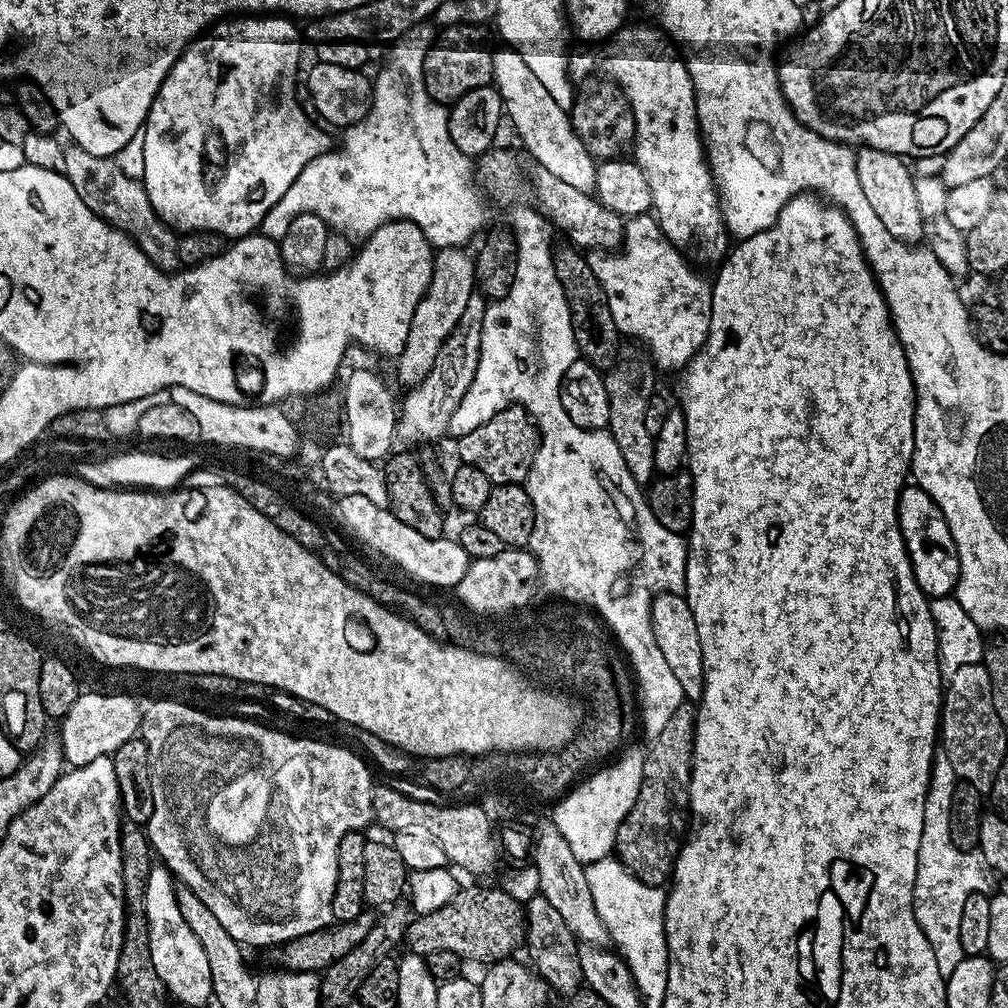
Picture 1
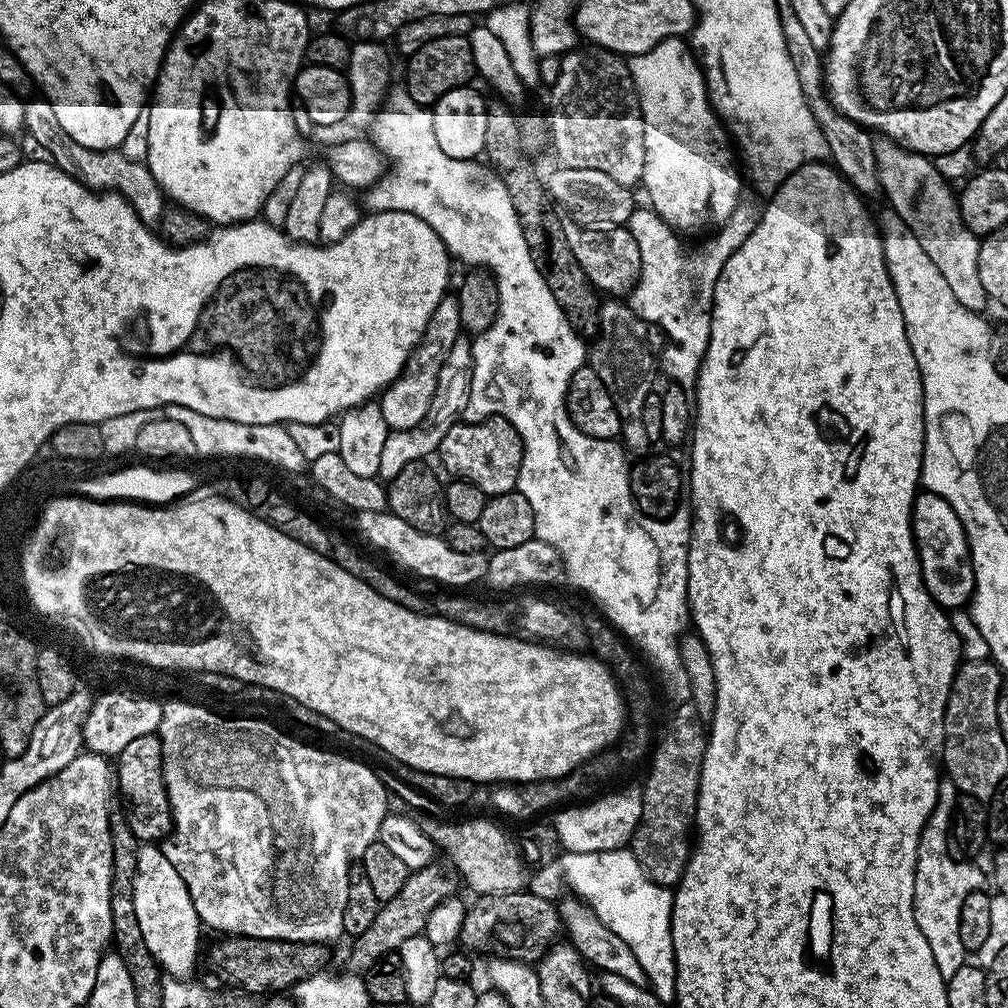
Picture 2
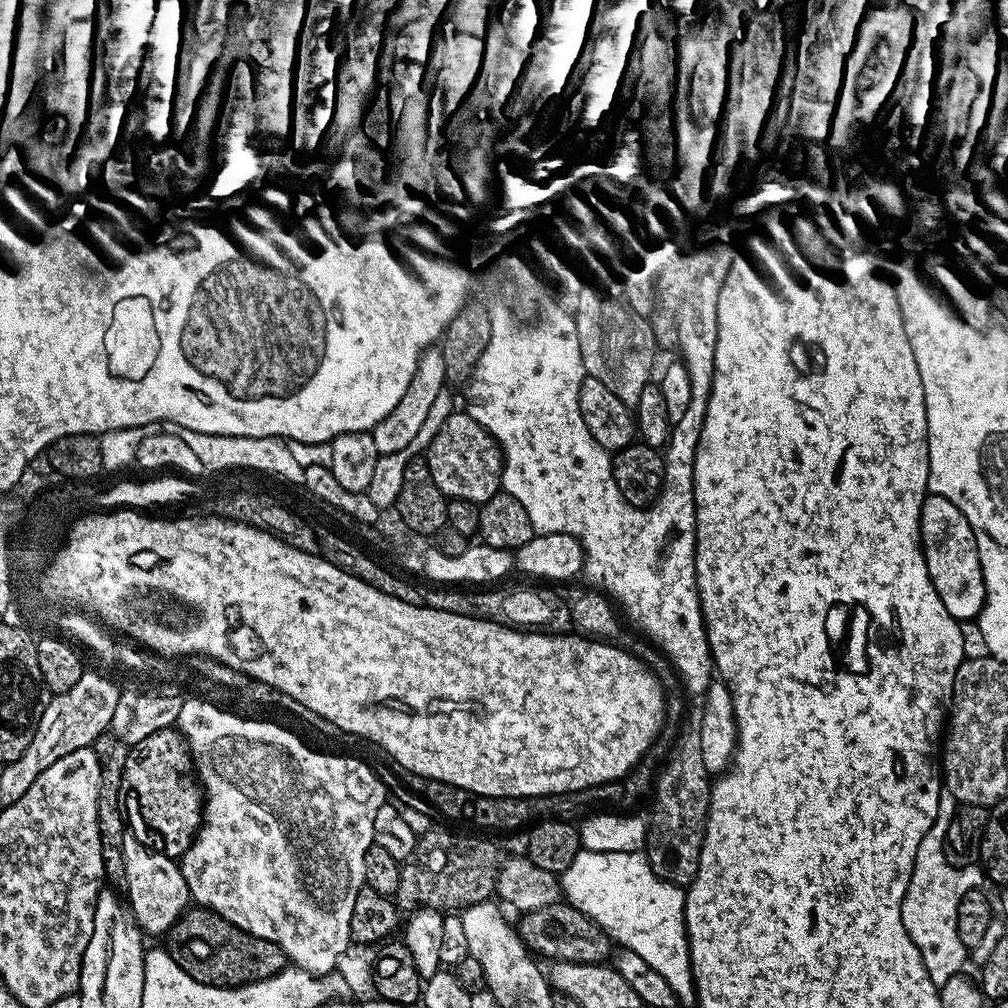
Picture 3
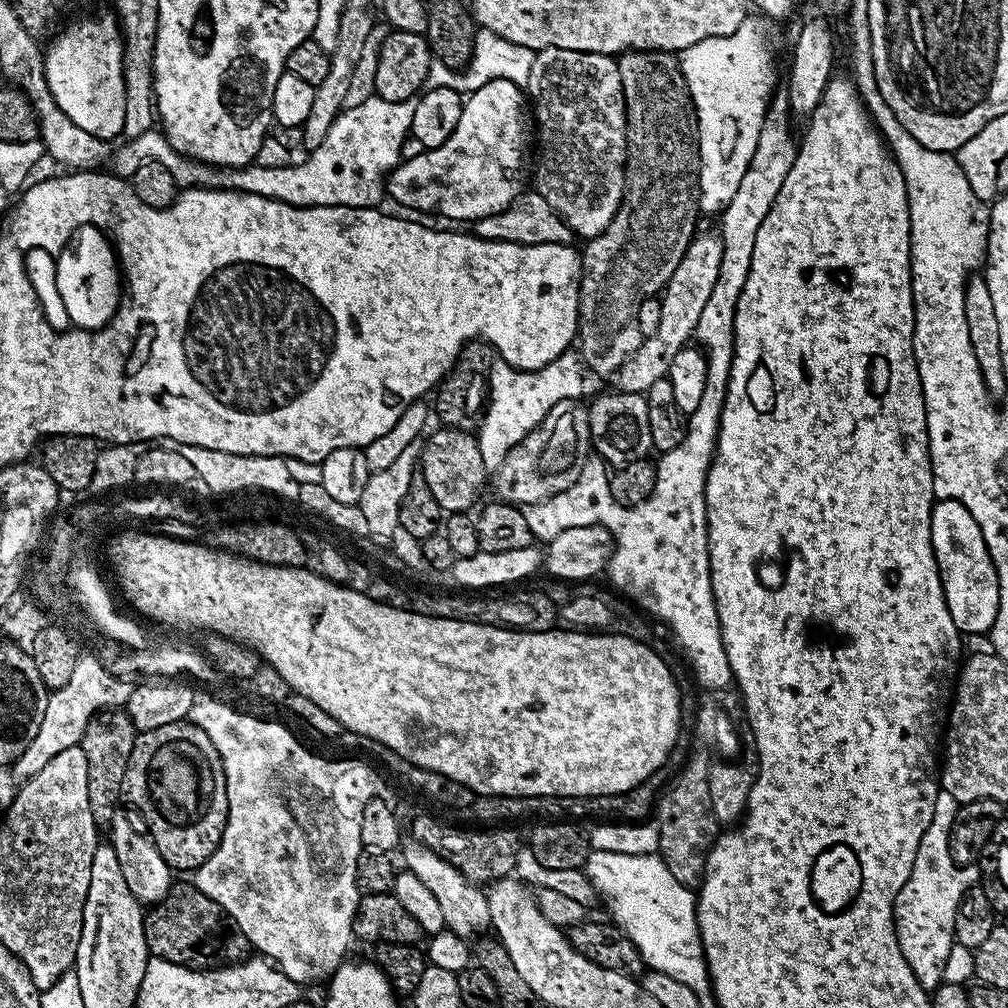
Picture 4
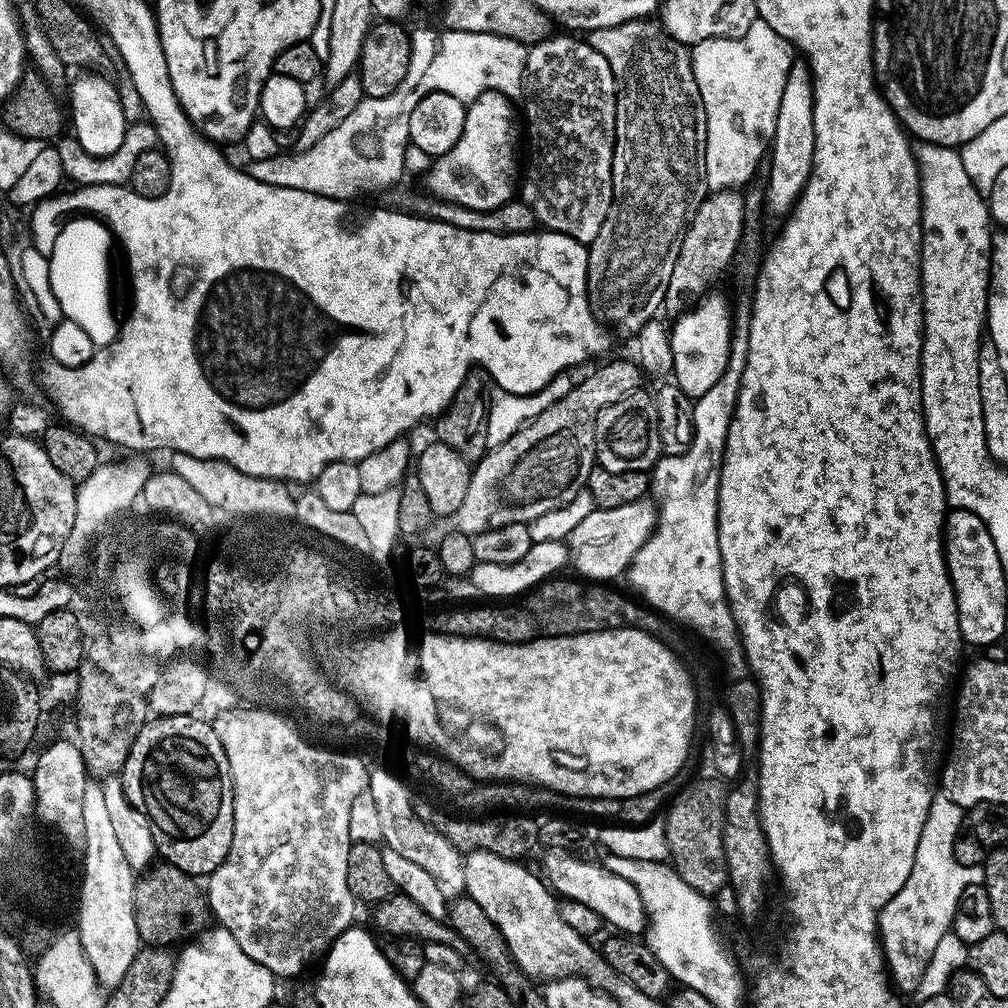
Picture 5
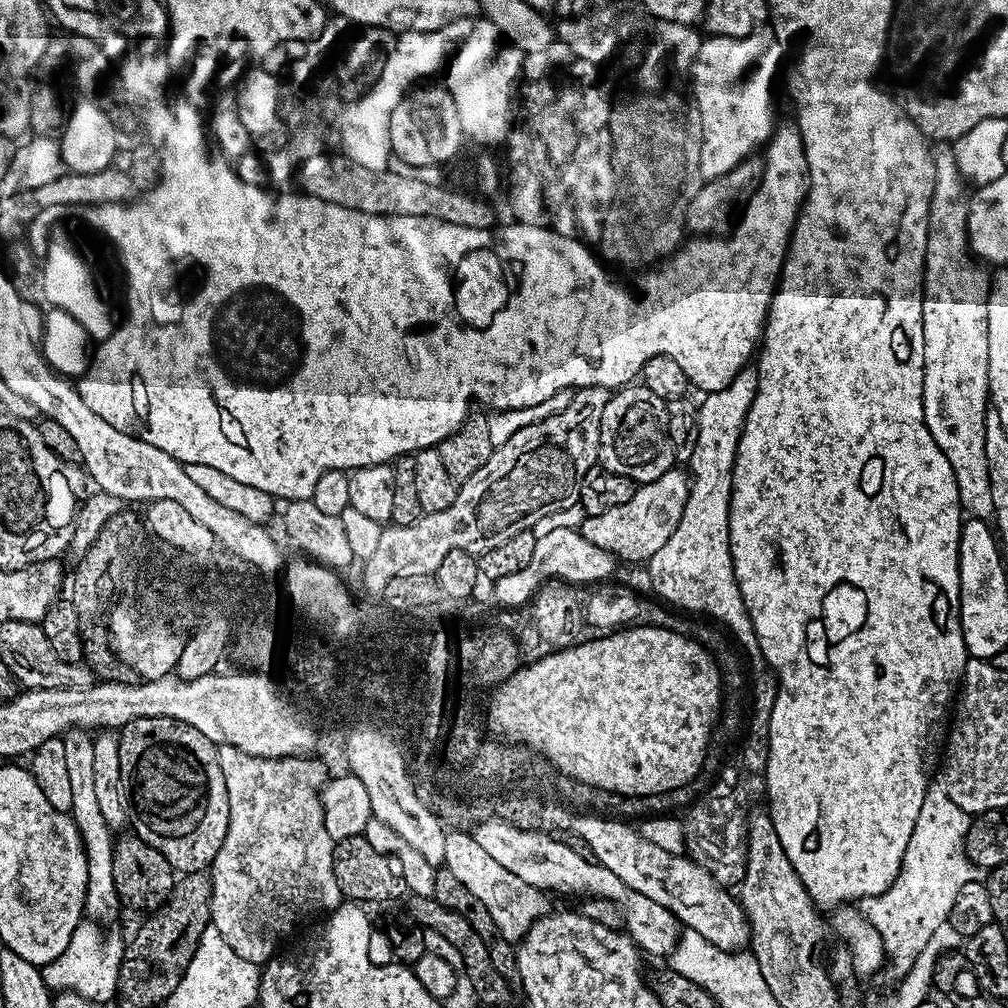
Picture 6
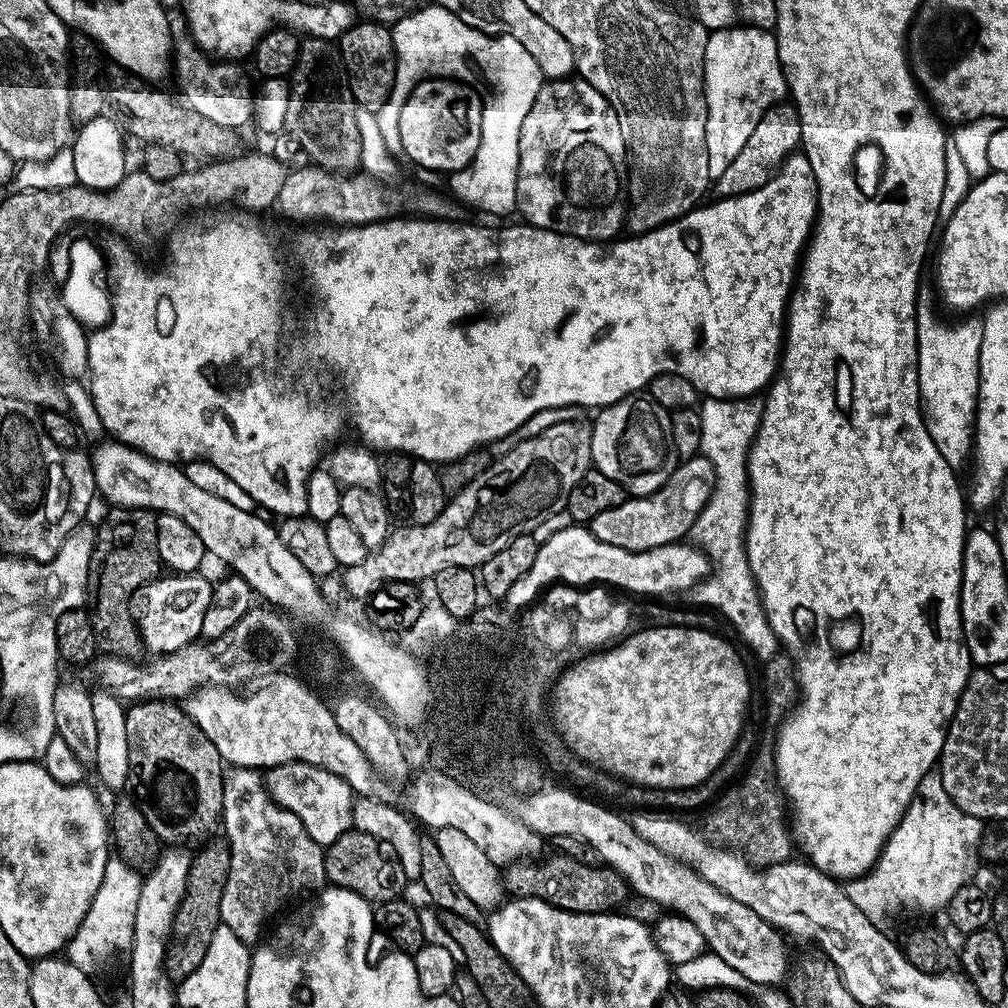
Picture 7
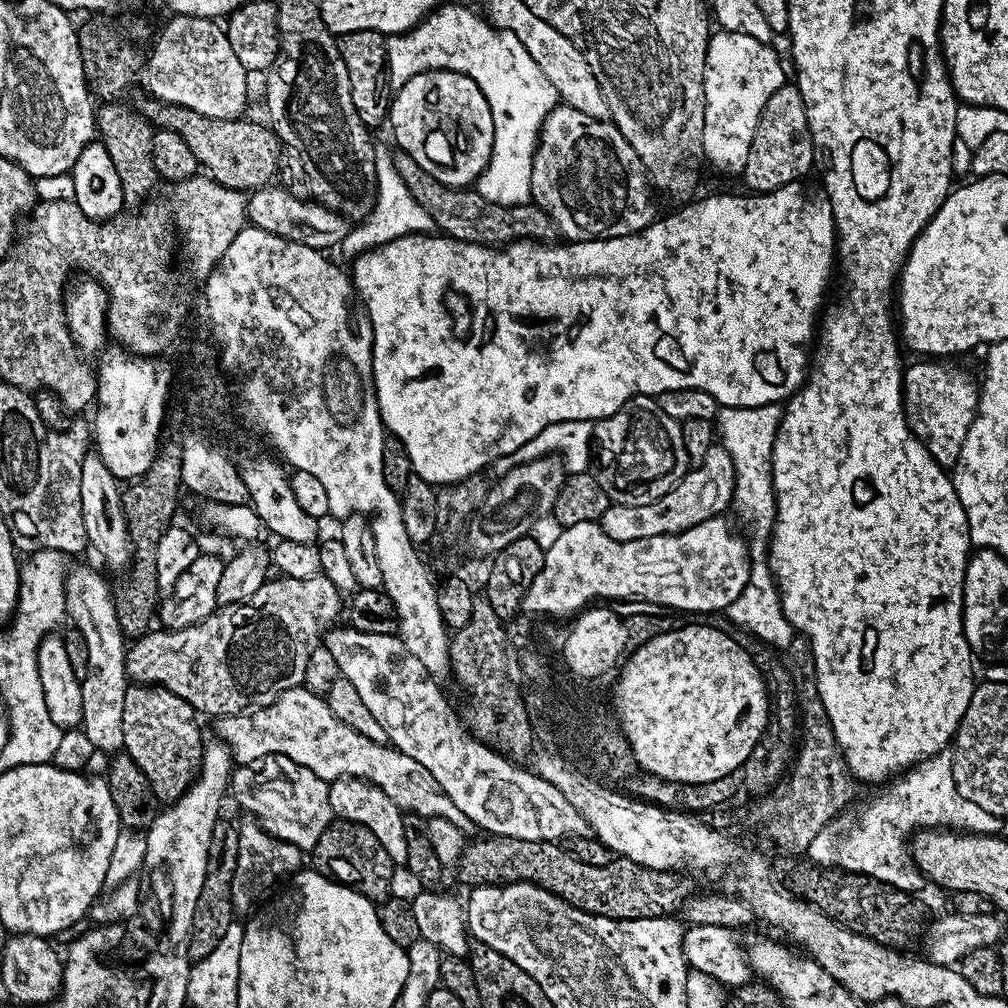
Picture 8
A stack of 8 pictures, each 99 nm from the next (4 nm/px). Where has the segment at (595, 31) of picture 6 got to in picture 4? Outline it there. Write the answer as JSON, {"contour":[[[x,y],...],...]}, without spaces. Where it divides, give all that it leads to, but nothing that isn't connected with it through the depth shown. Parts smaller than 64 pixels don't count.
{"contour":[[[633,50],[631,52],[625,52],[619,57],[618,63],[620,65],[620,77],[622,78],[622,92],[624,94],[624,113],[626,114],[626,146],[628,147],[628,154],[626,157],[626,167],[624,169],[624,197],[622,202],[618,205],[614,218],[610,222],[610,226],[606,226],[606,230],[602,230],[602,234],[591,237],[587,241],[588,244],[585,248],[582,248],[582,255],[580,258],[580,327],[578,329],[578,355],[587,371],[589,373],[597,372],[600,376],[608,376],[608,378],[615,377],[616,371],[622,366],[622,362],[626,362],[626,358],[631,356],[634,350],[638,350],[638,346],[643,342],[644,335],[642,330],[638,330],[638,306],[644,303],[645,300],[655,297],[657,293],[663,289],[664,285],[667,284],[670,274],[674,274],[674,270],[678,270],[678,262],[682,262],[682,254],[686,254],[688,249],[688,243],[692,240],[693,236],[697,235],[698,227],[696,228],[696,206],[698,207],[698,189],[702,184],[702,169],[700,166],[700,145],[697,139],[697,133],[694,131],[696,127],[696,111],[692,105],[692,99],[688,93],[688,87],[686,86],[686,78],[682,74],[680,69],[679,59],[671,52],[653,52],[651,50]]]}

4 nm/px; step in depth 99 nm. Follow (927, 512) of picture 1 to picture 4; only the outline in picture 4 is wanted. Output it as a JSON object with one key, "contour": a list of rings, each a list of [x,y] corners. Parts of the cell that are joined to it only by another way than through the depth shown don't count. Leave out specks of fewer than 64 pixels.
{"contour":[[[936,500],[930,518],[930,542],[954,626],[962,634],[991,633],[998,614],[998,574],[974,514],[957,500]]]}

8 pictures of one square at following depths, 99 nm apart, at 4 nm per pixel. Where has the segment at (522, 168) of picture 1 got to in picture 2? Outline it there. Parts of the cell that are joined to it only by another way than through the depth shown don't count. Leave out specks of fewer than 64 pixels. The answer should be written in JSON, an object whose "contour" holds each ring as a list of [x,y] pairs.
{"contour":[[[575,222],[564,225],[570,250],[582,266],[593,288],[612,298],[624,298],[631,293],[640,274],[640,248],[627,227],[584,227]]]}

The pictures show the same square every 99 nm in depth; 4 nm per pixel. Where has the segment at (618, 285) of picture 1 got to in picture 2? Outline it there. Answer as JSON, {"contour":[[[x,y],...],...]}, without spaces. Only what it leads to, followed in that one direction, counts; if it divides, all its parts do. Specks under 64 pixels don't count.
{"contour":[[[747,202],[737,204],[726,223],[696,248],[680,244],[684,243],[681,237],[652,209],[644,208],[637,207],[626,225],[640,248],[640,274],[628,302],[636,316],[660,328],[669,339],[658,352],[661,373],[668,375],[675,387],[692,394],[696,391],[696,379],[710,338],[720,268],[753,232],[758,222],[758,208]]]}

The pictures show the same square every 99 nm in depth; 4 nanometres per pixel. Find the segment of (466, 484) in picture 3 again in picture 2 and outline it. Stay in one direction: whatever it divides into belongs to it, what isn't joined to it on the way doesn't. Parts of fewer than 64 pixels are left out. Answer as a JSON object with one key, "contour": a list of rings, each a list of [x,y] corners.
{"contour":[[[493,416],[475,422],[457,422],[446,430],[446,438],[442,438],[438,449],[439,456],[449,477],[474,482],[474,486],[489,497],[517,491],[524,447],[509,420]]]}

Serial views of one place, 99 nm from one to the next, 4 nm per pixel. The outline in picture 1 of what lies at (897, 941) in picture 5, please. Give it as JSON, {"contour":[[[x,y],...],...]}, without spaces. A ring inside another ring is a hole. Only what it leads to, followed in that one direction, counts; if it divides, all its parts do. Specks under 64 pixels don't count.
{"contour":[[[937,751],[932,760],[932,777],[928,783],[926,794],[926,810],[922,826],[922,842],[918,846],[918,866],[914,878],[914,898],[912,909],[920,926],[940,928],[942,940],[948,934],[948,966],[942,966],[945,978],[954,974],[954,966],[964,960],[962,942],[958,942],[958,926],[962,923],[962,906],[966,898],[970,898],[970,888],[975,892],[991,893],[994,888],[994,873],[992,867],[982,858],[978,850],[963,852],[950,838],[950,802],[954,799],[958,778],[954,774],[954,765],[944,751]],[[952,882],[952,890],[950,890]],[[948,900],[948,908],[946,902]],[[946,912],[948,912],[948,930],[946,930]]]}

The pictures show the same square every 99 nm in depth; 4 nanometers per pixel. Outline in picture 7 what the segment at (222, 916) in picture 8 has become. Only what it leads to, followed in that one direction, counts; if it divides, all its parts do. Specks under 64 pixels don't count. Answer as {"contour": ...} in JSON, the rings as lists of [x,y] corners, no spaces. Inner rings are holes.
{"contour":[[[209,839],[200,853],[191,857],[188,885],[185,896],[176,912],[172,936],[168,940],[166,967],[169,976],[177,981],[184,980],[192,971],[197,970],[202,958],[213,941],[214,930],[220,925],[222,910],[222,890],[226,890],[226,878],[230,878],[230,846],[227,839]],[[212,840],[212,841],[211,841]]]}

